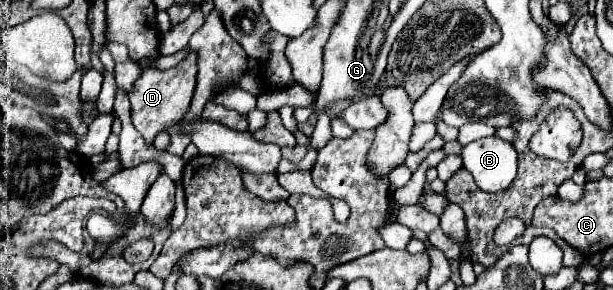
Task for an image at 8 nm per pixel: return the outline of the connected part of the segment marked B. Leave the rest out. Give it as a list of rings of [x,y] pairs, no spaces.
[[[495,135],[465,145],[461,157],[465,169],[475,177],[475,183],[483,191],[505,191],[517,175],[515,147]]]

